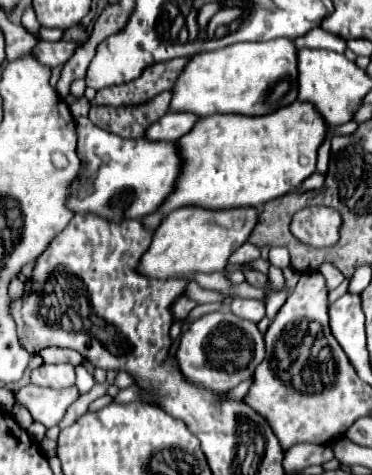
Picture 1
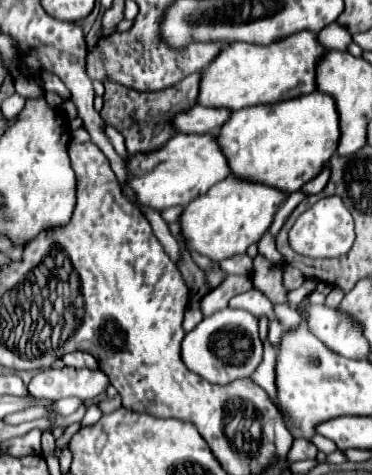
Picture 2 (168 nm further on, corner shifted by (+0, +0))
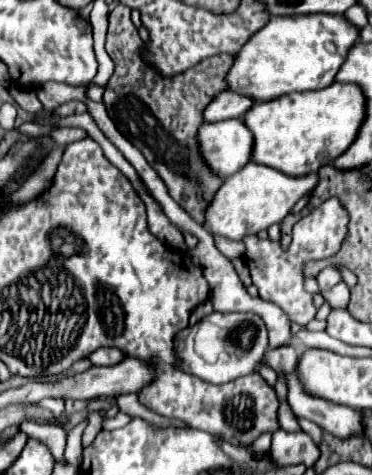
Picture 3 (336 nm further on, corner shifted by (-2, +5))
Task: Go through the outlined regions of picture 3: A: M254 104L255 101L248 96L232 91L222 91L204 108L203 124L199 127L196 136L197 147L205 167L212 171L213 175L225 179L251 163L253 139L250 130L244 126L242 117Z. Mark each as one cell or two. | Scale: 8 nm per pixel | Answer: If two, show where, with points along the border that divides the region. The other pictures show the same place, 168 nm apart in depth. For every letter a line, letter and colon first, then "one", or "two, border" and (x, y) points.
A: two, border (241, 119), (238, 117), (203, 123)

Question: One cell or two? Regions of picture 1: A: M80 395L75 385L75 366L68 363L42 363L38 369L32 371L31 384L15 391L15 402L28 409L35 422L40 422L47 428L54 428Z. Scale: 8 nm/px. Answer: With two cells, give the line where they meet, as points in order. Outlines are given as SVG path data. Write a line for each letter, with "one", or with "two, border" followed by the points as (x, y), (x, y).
A: two, border (31, 384), (52, 388), (64, 388), (74, 384)

